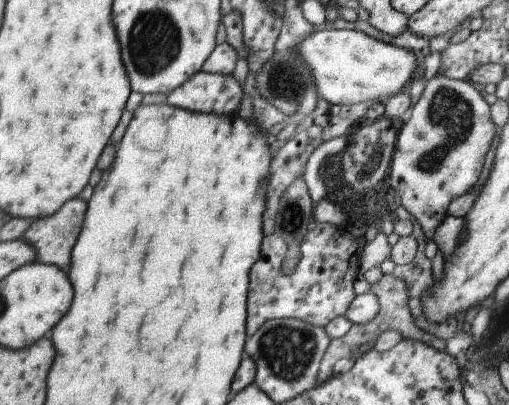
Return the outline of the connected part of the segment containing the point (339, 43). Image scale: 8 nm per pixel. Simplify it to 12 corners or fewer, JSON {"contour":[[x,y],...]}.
{"contour":[[360,30],[296,45],[320,98],[386,103],[421,61]]}

